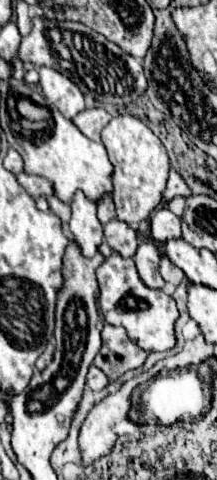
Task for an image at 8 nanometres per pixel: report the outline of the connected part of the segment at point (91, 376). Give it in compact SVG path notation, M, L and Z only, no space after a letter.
M95 365L89 367L89 373L87 373L87 385L93 389L93 391L101 391L103 387L107 387L107 375L103 371L99 371Z

